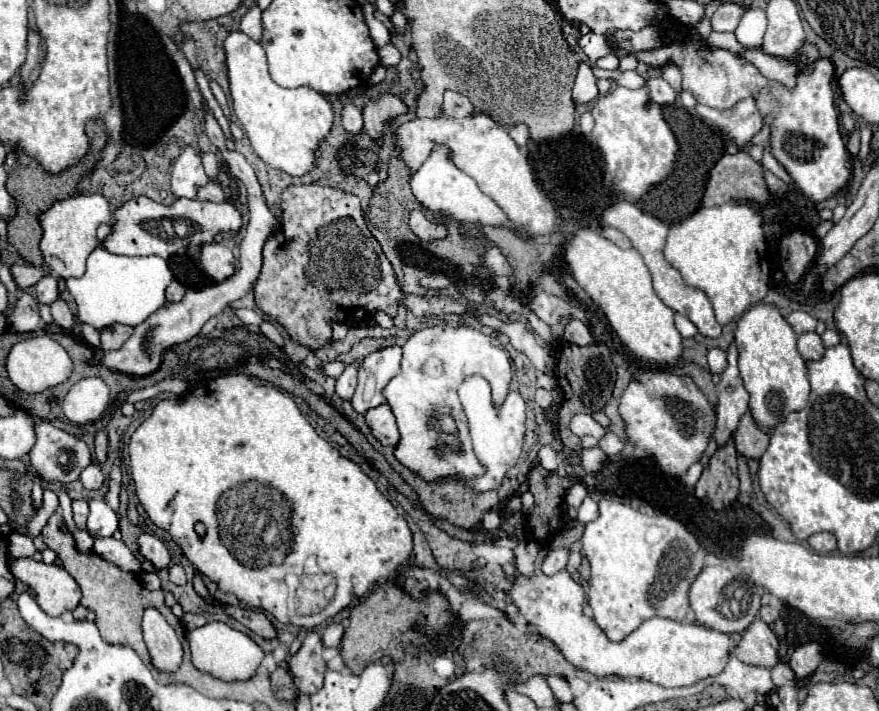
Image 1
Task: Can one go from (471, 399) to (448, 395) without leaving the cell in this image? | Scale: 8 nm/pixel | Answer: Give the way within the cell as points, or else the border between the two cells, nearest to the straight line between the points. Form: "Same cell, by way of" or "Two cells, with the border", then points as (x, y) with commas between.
Two cells, with the border (468, 427), (467, 419), (459, 400), (459, 388), (465, 380), (473, 376), (482, 376), (489, 383), (493, 404), (498, 408)

